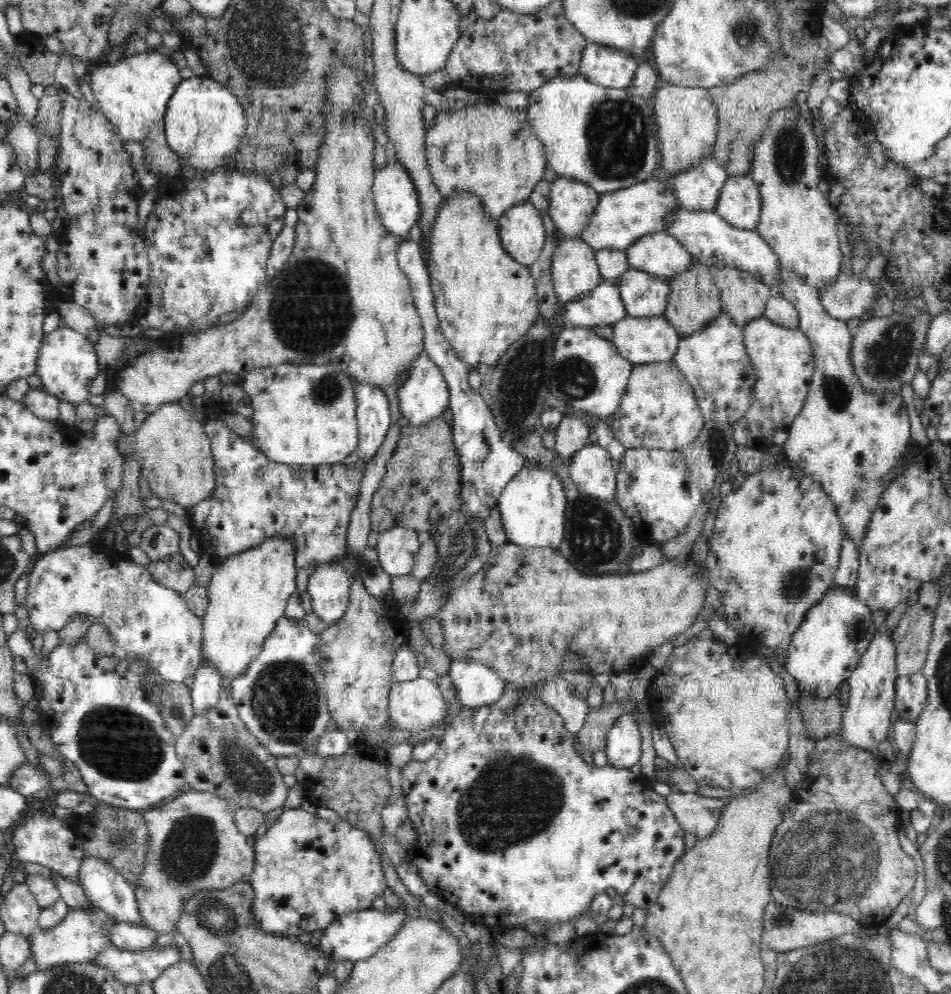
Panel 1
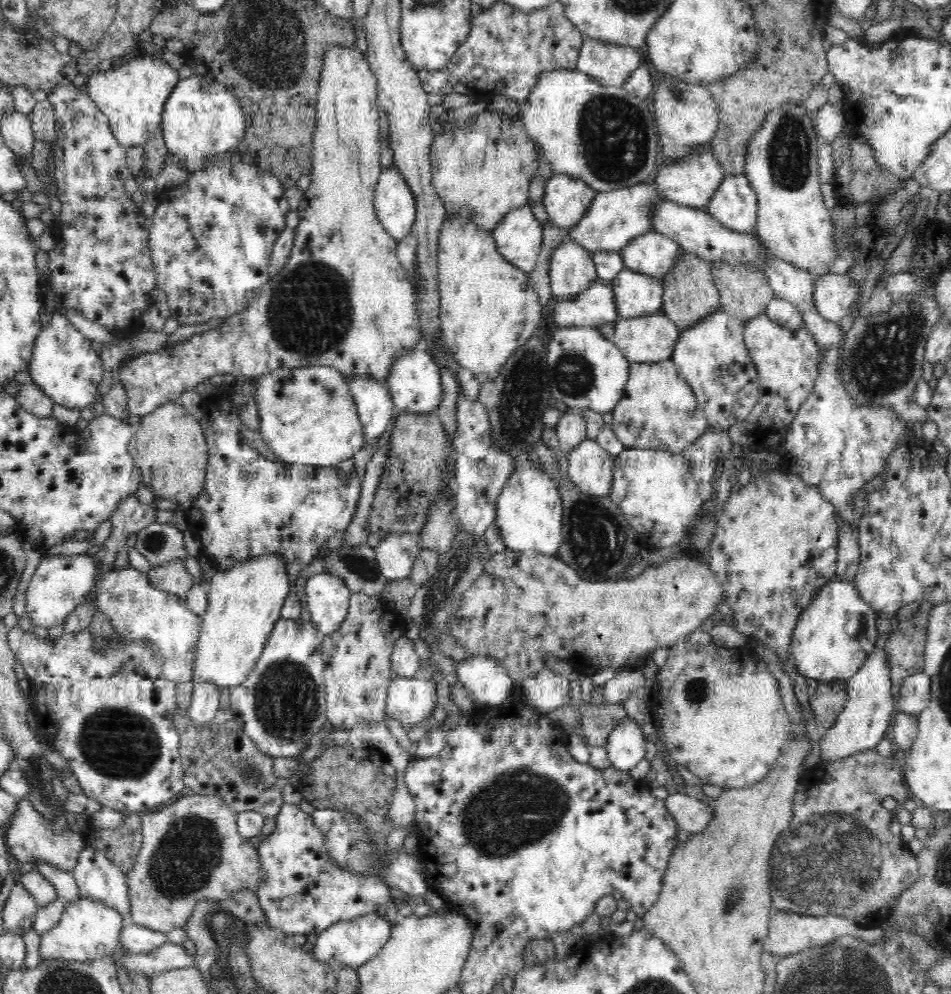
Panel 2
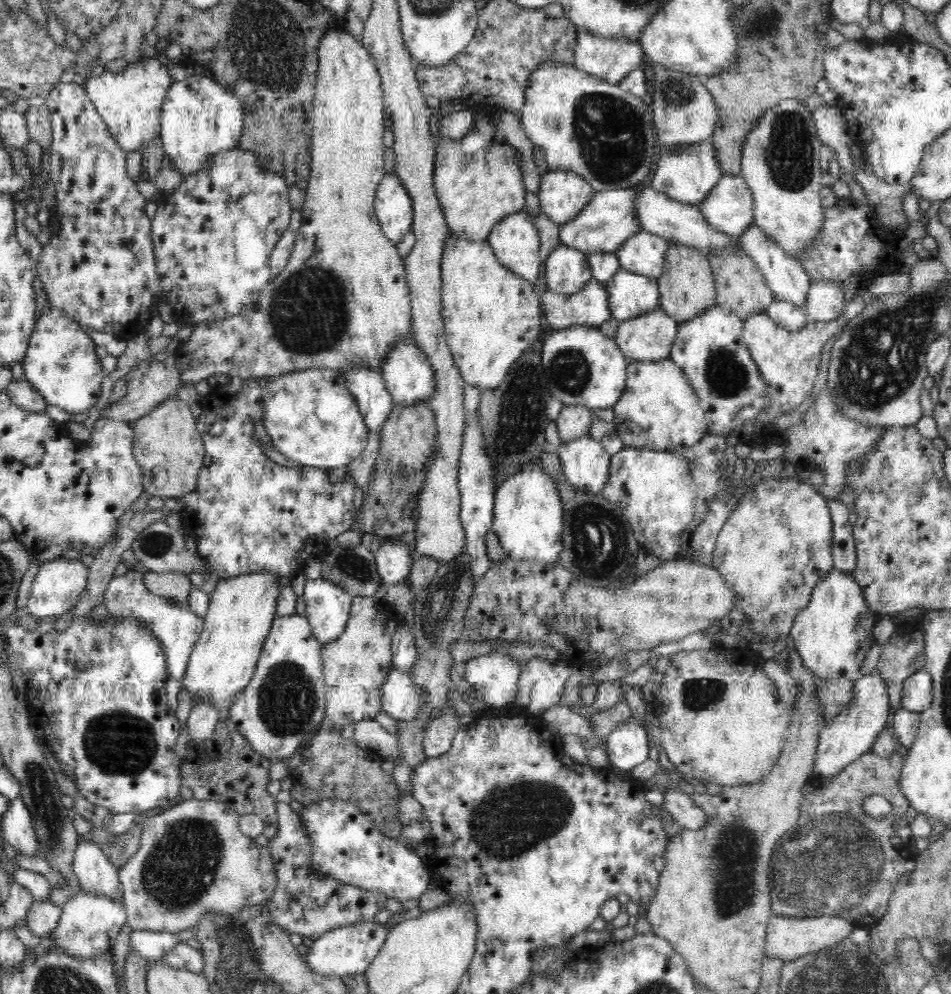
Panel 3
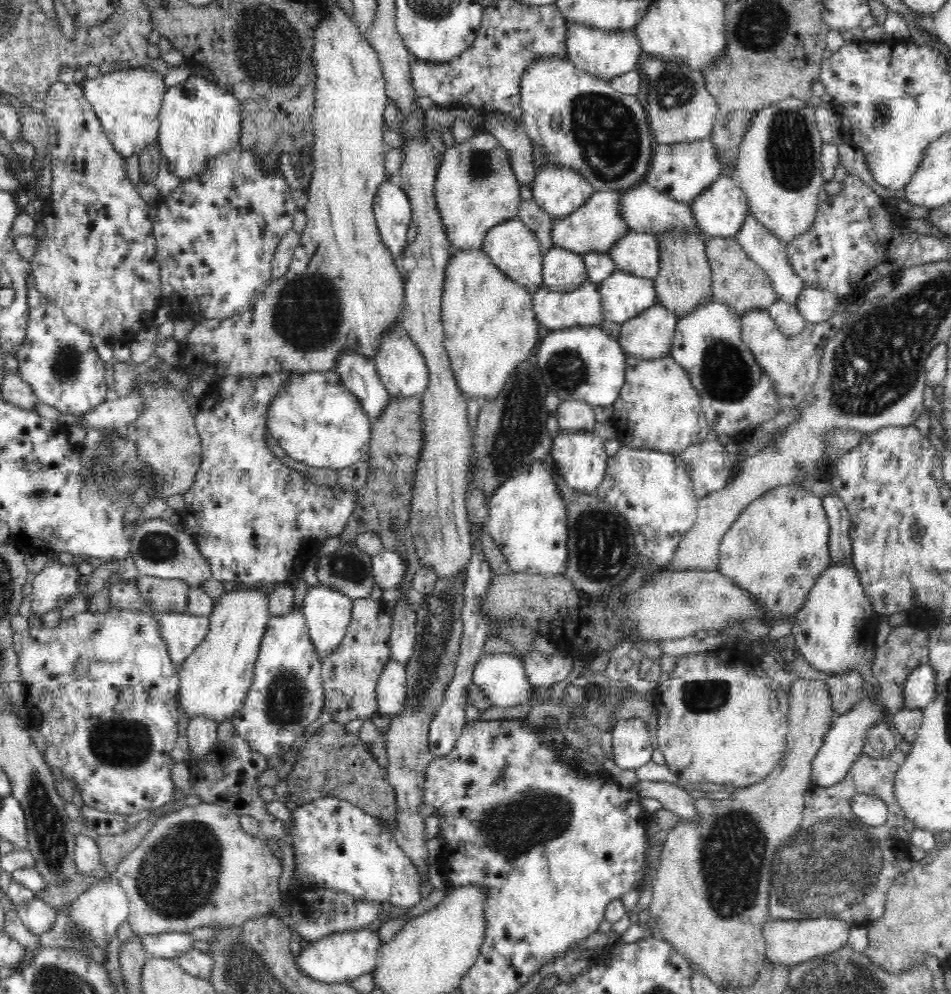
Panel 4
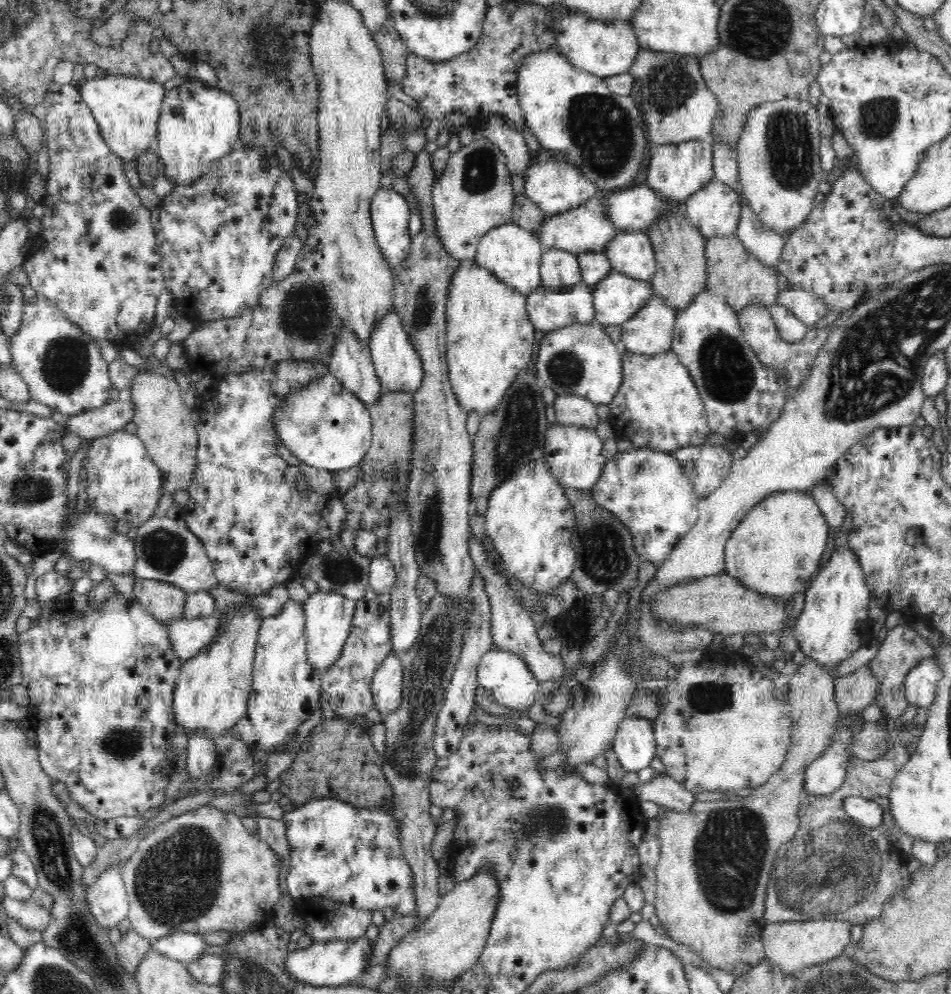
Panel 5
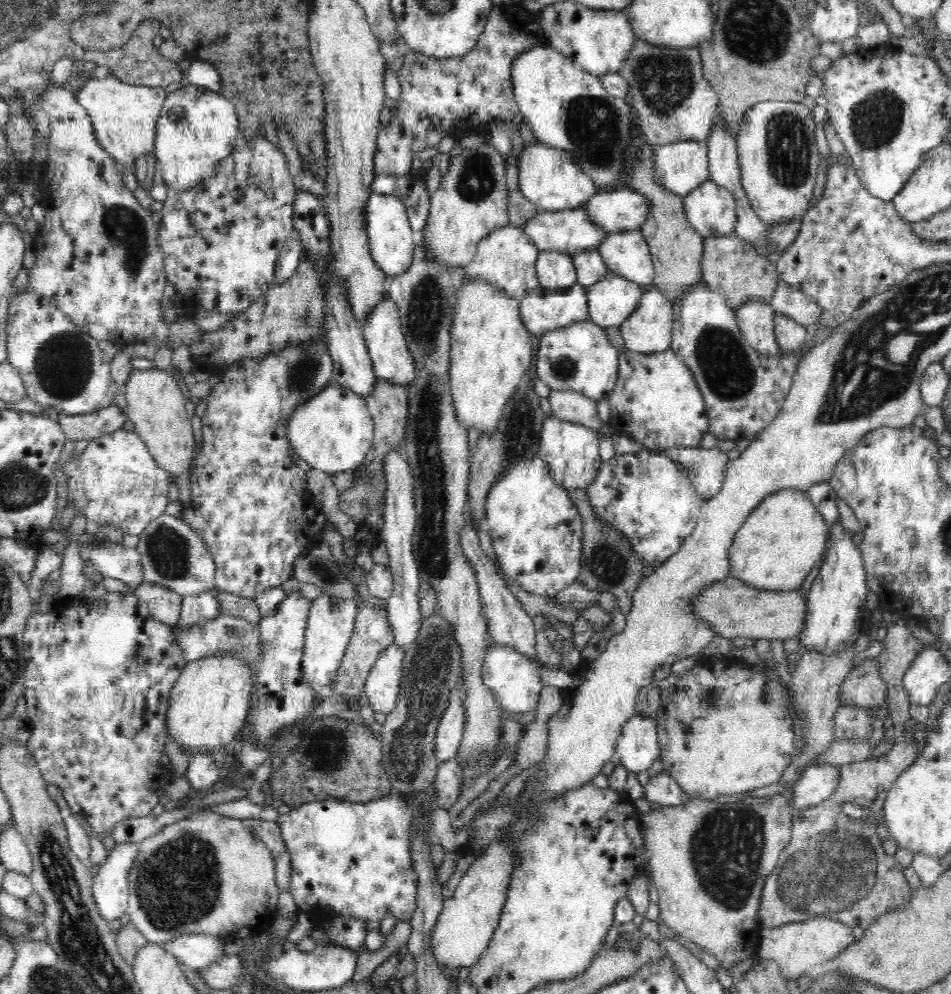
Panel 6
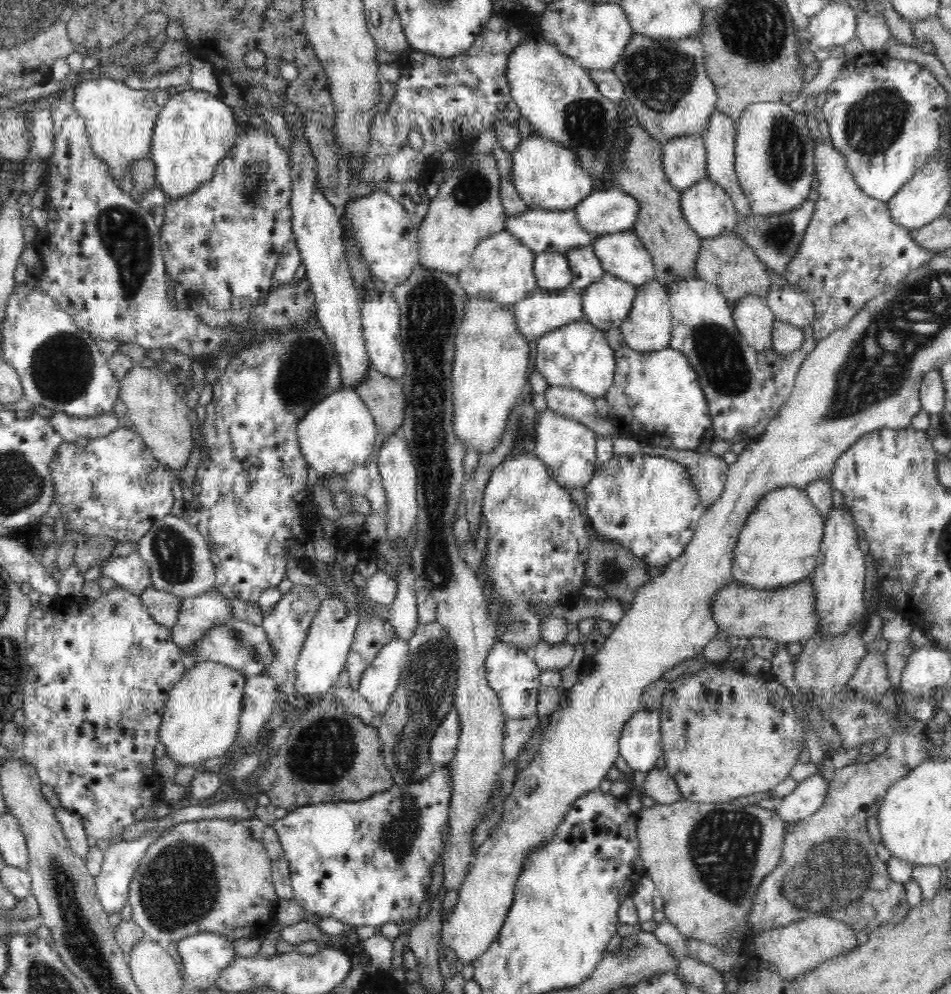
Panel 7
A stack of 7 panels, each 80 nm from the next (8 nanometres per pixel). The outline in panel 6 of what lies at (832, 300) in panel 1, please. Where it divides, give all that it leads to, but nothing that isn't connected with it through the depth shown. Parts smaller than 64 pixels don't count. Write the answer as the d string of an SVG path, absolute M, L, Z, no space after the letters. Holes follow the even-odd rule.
M782 280L772 293L770 303L775 310L775 314L778 314L778 312L784 314L802 325L817 322L821 313L821 308L814 299Z

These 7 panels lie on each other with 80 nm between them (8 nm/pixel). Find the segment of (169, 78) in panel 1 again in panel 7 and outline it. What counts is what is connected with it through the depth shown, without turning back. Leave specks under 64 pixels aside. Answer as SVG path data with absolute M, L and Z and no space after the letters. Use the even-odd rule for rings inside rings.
M105 76L79 82L73 97L74 110L84 119L92 154L106 162L112 178L120 180L136 160L149 156L158 115L171 96L167 89L134 90Z

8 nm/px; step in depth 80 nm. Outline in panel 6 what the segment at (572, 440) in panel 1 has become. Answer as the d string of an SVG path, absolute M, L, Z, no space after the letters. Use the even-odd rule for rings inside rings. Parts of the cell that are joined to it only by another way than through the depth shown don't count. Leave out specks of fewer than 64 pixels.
M552 390L548 396L552 413L558 420L583 424L599 432L603 423L598 417L597 402L581 395L580 392Z

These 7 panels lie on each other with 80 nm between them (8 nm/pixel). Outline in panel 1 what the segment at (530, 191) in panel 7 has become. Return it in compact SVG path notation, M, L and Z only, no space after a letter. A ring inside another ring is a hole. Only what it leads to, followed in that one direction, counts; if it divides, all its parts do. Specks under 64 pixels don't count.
M560 176L549 189L547 214L557 231L568 238L578 238L599 203L599 193L586 183Z

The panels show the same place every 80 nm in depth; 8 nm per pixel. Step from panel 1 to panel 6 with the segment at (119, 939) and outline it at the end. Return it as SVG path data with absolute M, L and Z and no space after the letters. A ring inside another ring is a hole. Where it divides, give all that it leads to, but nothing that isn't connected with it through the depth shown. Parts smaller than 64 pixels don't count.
M192 933L168 940L162 943L162 946L191 971L195 970L198 973L225 955L225 943L214 935Z

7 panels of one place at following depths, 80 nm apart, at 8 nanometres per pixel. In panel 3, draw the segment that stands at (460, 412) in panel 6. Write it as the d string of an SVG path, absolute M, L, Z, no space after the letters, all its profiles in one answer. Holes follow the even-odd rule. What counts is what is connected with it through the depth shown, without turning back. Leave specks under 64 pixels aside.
M450 234L442 252L441 315L446 344L464 383L494 391L512 364L538 338L542 322L534 285L502 266L486 240L470 242Z

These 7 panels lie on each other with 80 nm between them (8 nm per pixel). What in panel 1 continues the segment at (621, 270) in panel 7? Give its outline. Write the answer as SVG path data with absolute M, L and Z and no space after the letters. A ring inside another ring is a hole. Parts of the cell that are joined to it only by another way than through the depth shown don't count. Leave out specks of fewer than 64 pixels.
M665 230L639 238L625 251L632 269L663 278L685 271L696 261L679 240Z

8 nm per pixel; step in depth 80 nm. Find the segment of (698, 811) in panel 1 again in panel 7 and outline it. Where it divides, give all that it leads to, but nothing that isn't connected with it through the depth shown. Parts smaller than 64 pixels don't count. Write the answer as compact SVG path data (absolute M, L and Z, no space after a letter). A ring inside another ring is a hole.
M666 768L649 770L645 777L642 785L645 794L653 798L656 803L672 804L683 798L676 781Z

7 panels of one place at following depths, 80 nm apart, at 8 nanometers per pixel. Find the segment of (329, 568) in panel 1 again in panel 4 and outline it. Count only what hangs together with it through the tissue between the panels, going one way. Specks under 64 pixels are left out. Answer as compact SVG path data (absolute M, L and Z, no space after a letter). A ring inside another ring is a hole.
M320 584L308 585L308 590L303 600L302 612L305 616L311 643L316 649L316 655L319 658L323 659L332 655L334 650L343 642L342 640L344 640L350 624L353 602L353 598L329 586Z

